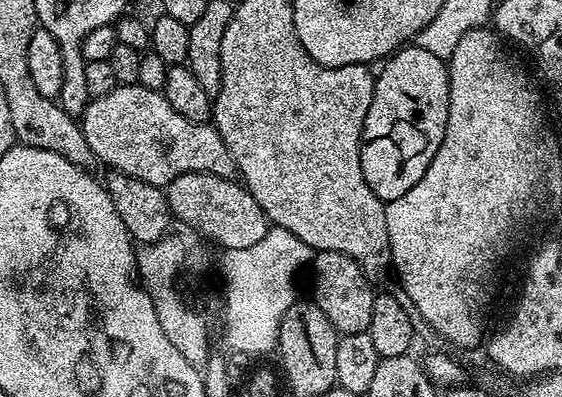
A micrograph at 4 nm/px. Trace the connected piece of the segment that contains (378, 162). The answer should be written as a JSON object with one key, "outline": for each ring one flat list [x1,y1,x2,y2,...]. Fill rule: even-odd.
{"outline":[[408,44,396,50,390,58,382,63,382,66,383,71,378,71,375,79,373,104,369,104,369,116,365,116,365,124,363,125,361,172,365,176,365,184,369,184,369,188,373,188,376,196,386,204,397,200,401,196,405,196,405,192,409,192,409,188,413,188,413,184,417,184,417,180,421,180,421,176,425,176,425,172,429,168,433,156,437,156,437,148,441,148,441,140,445,136,445,124,449,120,449,76,447,74,448,63,444,59,433,56,433,52,425,52,425,48,421,48,418,44]]}

